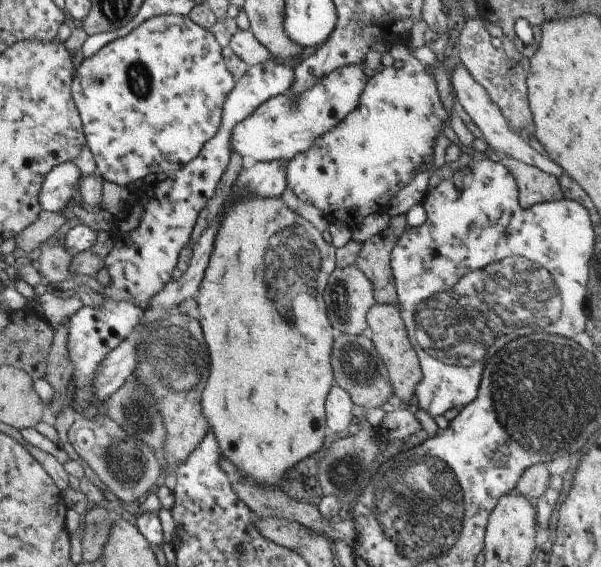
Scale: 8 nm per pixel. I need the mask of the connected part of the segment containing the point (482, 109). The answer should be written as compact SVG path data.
M462 62L460 65L455 66L450 82L453 85L455 96L461 106L471 116L473 122L480 128L488 144L499 153L499 156L510 156L520 159L520 162L538 167L545 173L554 175L555 177L559 177L562 174L563 167L558 166L557 163L548 157L541 156L534 144L529 143L523 136L516 133L516 130L514 130L508 119L504 116L499 104L494 101L486 88L484 88L484 85L476 80L475 76Z

